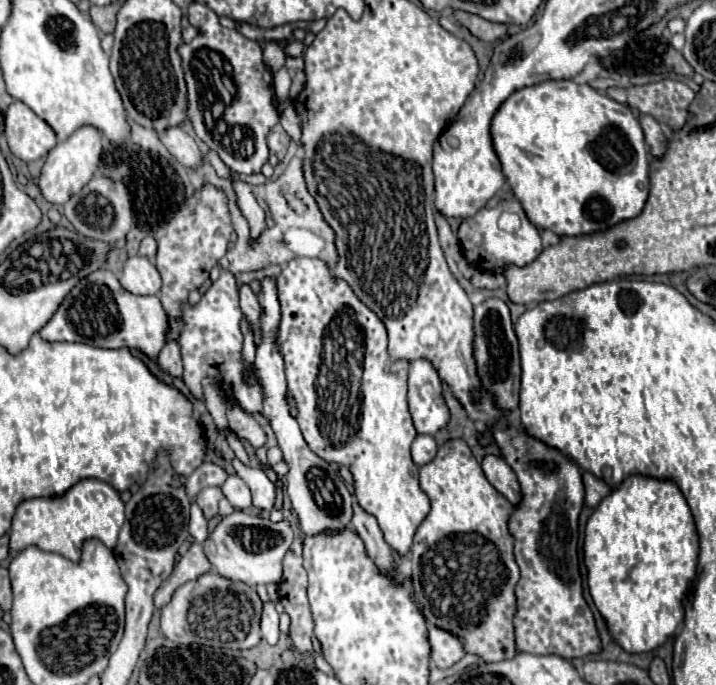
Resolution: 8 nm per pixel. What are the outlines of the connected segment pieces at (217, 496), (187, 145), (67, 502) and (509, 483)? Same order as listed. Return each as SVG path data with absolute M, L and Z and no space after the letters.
M208 487L200 495L196 495L196 505L204 511L204 517L210 521L218 515L218 503L222 499L222 491L218 487Z
M168 129L164 135L160 135L160 139L180 165L188 169L198 169L204 163L196 141L184 129Z
M84 479L62 497L22 501L12 519L10 549L22 551L26 547L36 545L42 551L60 553L66 559L78 563L82 557L82 545L88 539L100 539L108 549L114 549L122 523L124 501L120 499L120 493L104 481Z
M488 455L482 461L482 469L484 469L486 479L496 487L496 491L500 491L514 507L522 503L522 491L520 491L518 479L514 471L506 465L506 461Z

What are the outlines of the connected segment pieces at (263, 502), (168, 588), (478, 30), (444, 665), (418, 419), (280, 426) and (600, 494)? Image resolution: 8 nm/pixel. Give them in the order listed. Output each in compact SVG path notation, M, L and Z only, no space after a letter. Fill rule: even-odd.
M232 459L230 463L236 469L236 473L250 487L250 491L252 491L252 503L258 509L270 511L274 507L274 499L276 499L276 485L268 479L268 475L262 469L258 469L258 467L246 467L246 465L242 465L238 459Z
M192 543L190 549L180 557L180 561L176 563L172 575L160 585L160 589L156 591L156 597L154 597L154 603L156 607L164 607L172 593L186 581L192 581L192 579L198 579L200 575L204 573L210 573L212 571L212 563L206 559L206 553L204 553L204 547L200 543Z
M456 11L454 17L458 19L460 25L468 27L478 39L482 39L486 43L502 37L506 33L506 29L508 29L508 25L504 25L504 23L492 23L492 21L486 21L482 17L478 17L478 15L470 15L466 11Z
M430 625L430 647L432 647L432 661L440 669L450 669L464 657L462 643L448 631L436 629L432 625Z
M428 359L410 363L408 405L418 433L434 435L448 425L450 411L442 397L442 379Z
M264 277L262 279L262 291L258 295L260 299L260 307L262 307L262 343L258 343L256 347L256 371L260 377L260 383L264 387L264 411L262 415L270 421L278 445L284 453L284 459L290 467L288 473L288 495L292 501L294 511L298 513L300 519L300 527L304 531L304 535L320 535L320 533L338 533L350 527L352 523L352 503L354 497L352 493L346 489L342 477L338 475L336 467L322 461L318 455L314 455L310 451L310 447L306 445L300 427L296 423L296 419L290 415L288 405L286 405L286 375L284 375L284 363L282 363L282 353L278 351L278 341L276 341L276 333L278 333L278 319L280 315L280 303L278 303L278 291L276 291L276 279L274 277Z
M588 471L584 473L584 487L586 487L586 499L584 499L586 507L596 507L610 493L610 487Z

